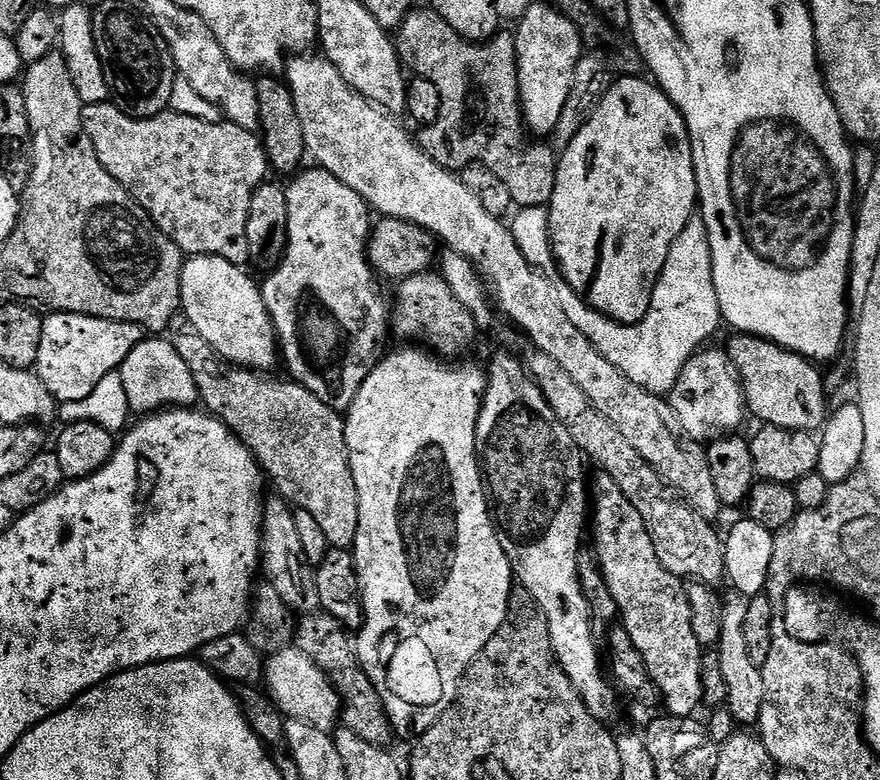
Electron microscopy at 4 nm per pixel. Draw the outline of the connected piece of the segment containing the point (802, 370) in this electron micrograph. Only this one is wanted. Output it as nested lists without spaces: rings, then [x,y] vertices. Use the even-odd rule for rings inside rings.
[[[736,334],[733,337],[726,345],[726,351],[744,385],[747,411],[751,415],[753,412],[764,426],[810,433],[823,429],[830,407],[825,377],[820,377],[816,369],[819,367],[799,352],[792,352],[760,336]]]

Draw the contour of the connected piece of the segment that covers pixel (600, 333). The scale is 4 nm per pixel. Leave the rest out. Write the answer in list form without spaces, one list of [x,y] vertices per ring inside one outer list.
[[[694,218],[678,234],[670,254],[666,258],[666,266],[662,270],[660,280],[656,283],[654,298],[650,302],[650,310],[646,318],[636,324],[620,324],[608,316],[594,310],[584,297],[579,296],[562,278],[554,283],[554,294],[558,294],[558,302],[566,318],[590,338],[594,350],[610,362],[630,382],[642,386],[656,396],[667,397],[672,391],[674,382],[678,382],[678,374],[682,374],[682,366],[695,352],[701,351],[704,344],[719,328],[722,328],[722,317],[718,306],[718,294],[714,290],[714,270],[712,269],[712,251],[708,227],[703,219]]]

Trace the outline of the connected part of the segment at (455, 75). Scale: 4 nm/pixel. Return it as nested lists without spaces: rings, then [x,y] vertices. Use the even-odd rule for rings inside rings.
[[[427,6],[419,8],[409,12],[407,18],[401,22],[394,39],[396,53],[400,55],[400,63],[405,69],[412,71],[413,68],[419,79],[431,82],[437,88],[438,94],[442,94],[442,114],[438,122],[419,129],[420,147],[434,162],[449,170],[463,170],[472,164],[481,164],[494,170],[494,174],[498,174],[498,178],[506,182],[510,198],[517,209],[547,206],[552,200],[556,185],[558,152],[551,143],[533,139],[525,125],[524,111],[520,108],[515,35],[497,34],[491,40],[483,42],[467,40],[450,26],[450,22],[446,22],[446,18],[442,18]]]

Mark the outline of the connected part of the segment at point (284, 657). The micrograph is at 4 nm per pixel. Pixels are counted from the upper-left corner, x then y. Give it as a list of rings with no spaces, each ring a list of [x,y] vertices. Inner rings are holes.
[[[289,646],[267,657],[264,665],[263,687],[268,687],[278,711],[288,720],[306,722],[318,730],[331,733],[342,716],[342,701],[321,668],[302,649]]]

